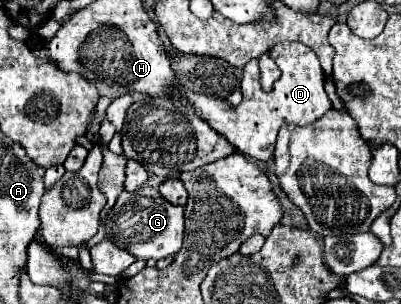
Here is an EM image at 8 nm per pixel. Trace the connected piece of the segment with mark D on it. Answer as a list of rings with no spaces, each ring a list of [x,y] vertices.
[[[280,43],[280,45],[274,45],[274,49],[270,49],[268,57],[276,61],[276,65],[282,71],[282,77],[274,83],[274,89],[270,93],[264,93],[258,83],[258,75],[260,75],[258,61],[248,61],[242,75],[244,97],[238,107],[230,107],[226,101],[216,99],[216,97],[192,93],[184,87],[176,91],[188,105],[196,109],[196,113],[200,113],[204,121],[208,121],[210,127],[222,133],[236,147],[238,153],[252,157],[256,161],[262,161],[262,163],[274,157],[274,143],[276,143],[276,133],[280,125],[284,123],[308,125],[332,109],[332,101],[328,99],[324,91],[324,73],[312,49],[308,49],[302,43]]]

